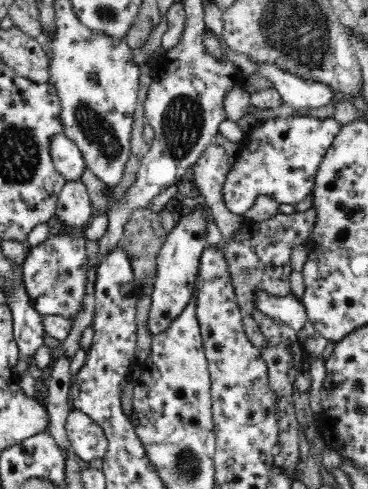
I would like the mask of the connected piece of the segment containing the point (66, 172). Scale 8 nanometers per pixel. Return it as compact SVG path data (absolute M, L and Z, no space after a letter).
M65 135L55 136L51 138L49 152L53 157L55 168L67 181L81 180L81 176L87 170L87 163L77 143Z

